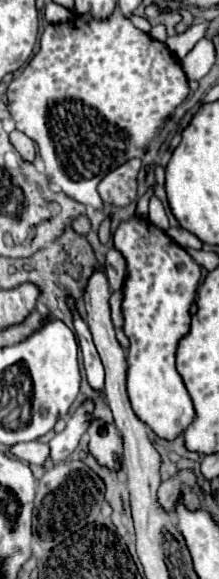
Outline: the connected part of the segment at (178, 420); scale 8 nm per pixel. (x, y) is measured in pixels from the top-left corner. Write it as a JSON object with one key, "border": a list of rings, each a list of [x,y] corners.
{"border":[[[131,217],[129,221],[123,221],[115,231],[115,247],[127,261],[123,331],[131,341],[127,351],[127,393],[131,407],[157,437],[171,441],[183,435],[195,419],[191,397],[175,369],[175,351],[179,339],[189,331],[189,307],[195,301],[201,271],[183,247],[147,219]]]}

